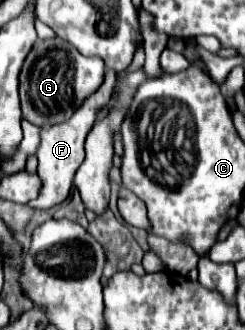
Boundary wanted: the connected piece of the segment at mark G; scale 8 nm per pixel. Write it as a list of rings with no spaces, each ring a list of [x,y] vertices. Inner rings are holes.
[[[58,37],[40,41],[38,45],[32,47],[20,71],[20,103],[22,103],[24,119],[38,127],[50,127],[56,123],[64,123],[84,103],[86,95],[92,95],[102,85],[102,75],[104,75],[104,63],[100,57],[84,57],[70,43]]]

